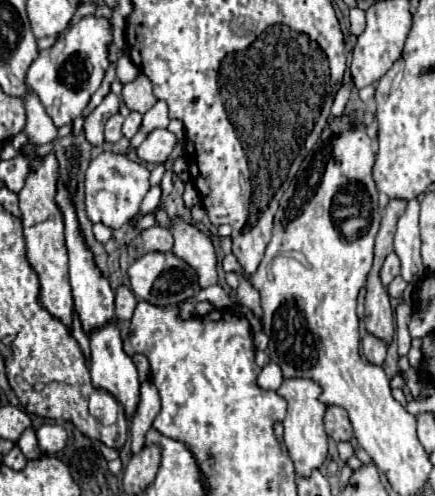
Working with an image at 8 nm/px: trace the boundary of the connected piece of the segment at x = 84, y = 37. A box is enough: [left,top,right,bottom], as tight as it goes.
[27,16,111,128]

